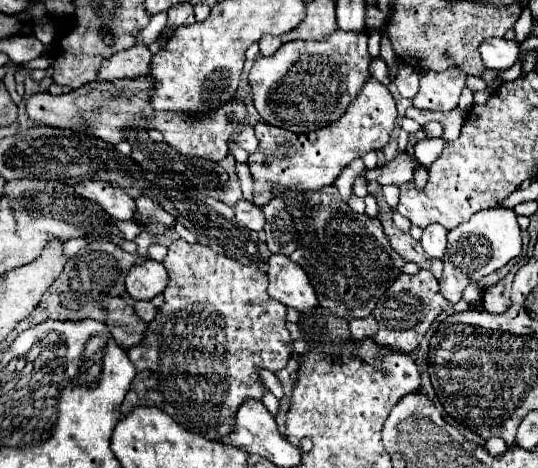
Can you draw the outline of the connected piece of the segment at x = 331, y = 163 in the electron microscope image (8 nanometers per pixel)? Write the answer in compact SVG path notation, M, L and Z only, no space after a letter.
M368 78L366 80L366 84L358 92L358 96L350 102L348 110L340 116L340 120L332 122L330 126L318 128L316 132L294 134L290 130L276 128L276 126L266 124L266 122L258 122L254 126L254 130L256 130L256 136L260 140L260 146L248 158L250 174L254 178L254 200L252 202L258 204L258 206L264 206L272 198L272 188L274 186L278 186L278 190L296 188L296 190L310 190L310 192L314 192L314 190L320 190L322 186L332 184L348 162L352 162L354 158L360 158L362 154L366 154L370 150L384 148L388 144L390 136L392 136L394 124L396 124L396 102L394 102L390 90L384 84L380 84L376 78Z

